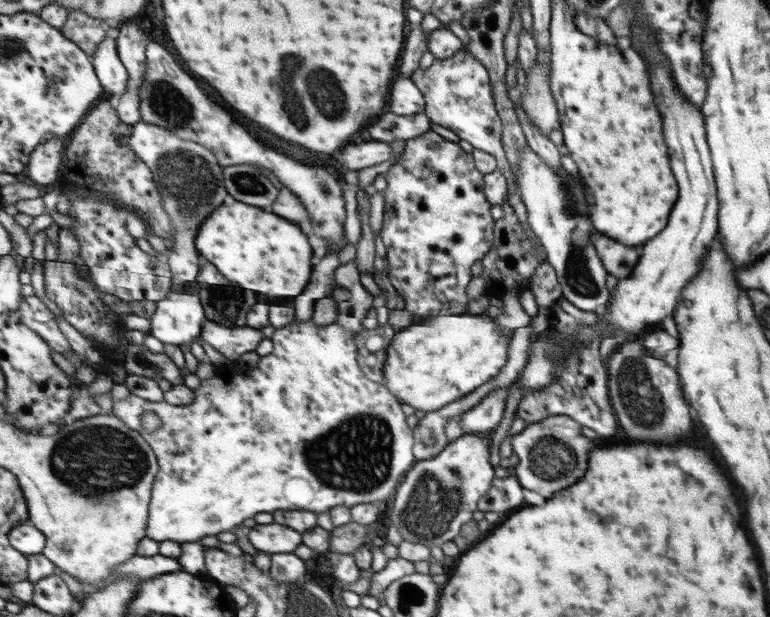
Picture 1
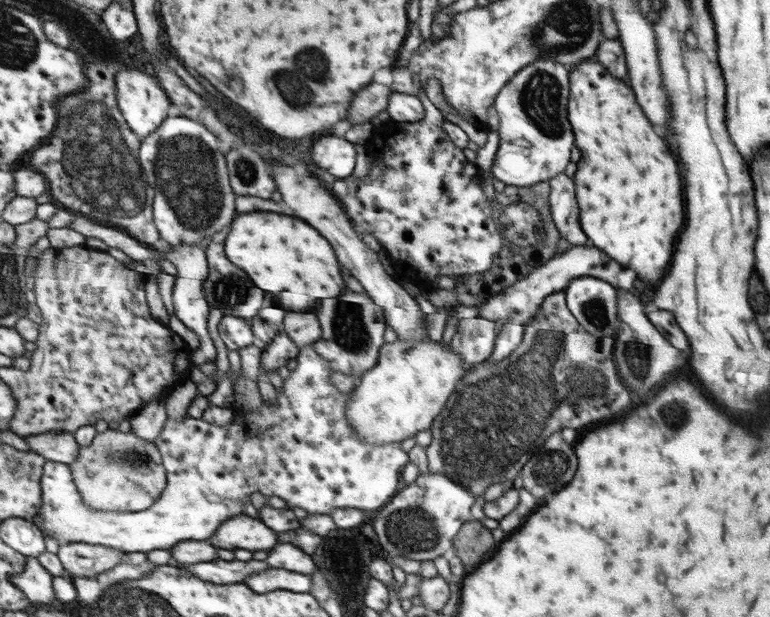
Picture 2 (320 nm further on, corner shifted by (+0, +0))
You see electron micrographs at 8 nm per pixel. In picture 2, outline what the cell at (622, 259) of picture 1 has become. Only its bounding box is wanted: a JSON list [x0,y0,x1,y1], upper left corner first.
[477,243,621,324]

